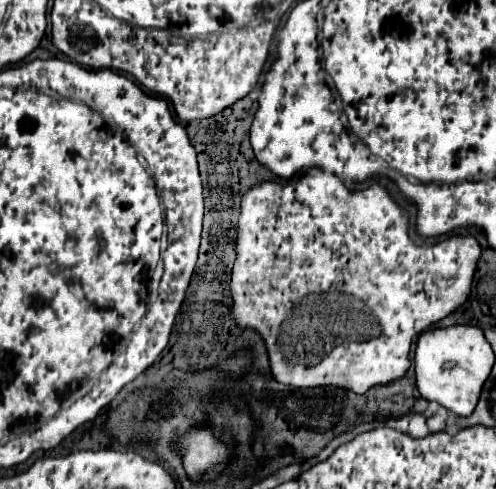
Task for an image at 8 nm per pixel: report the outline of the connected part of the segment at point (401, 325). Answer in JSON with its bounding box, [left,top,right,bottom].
[232,169,480,393]

